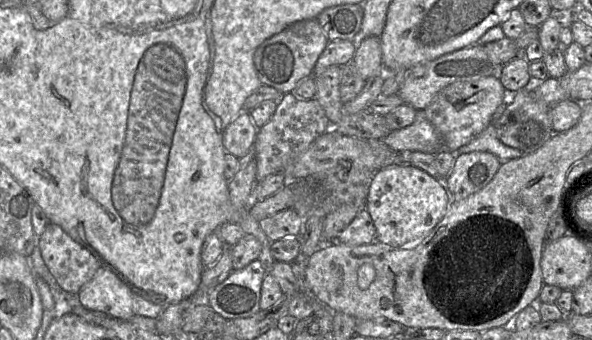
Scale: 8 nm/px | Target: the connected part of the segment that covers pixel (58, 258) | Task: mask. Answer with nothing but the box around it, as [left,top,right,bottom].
[38,223,105,295]

